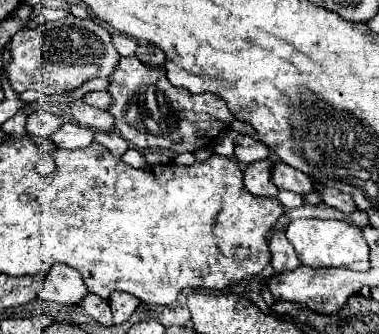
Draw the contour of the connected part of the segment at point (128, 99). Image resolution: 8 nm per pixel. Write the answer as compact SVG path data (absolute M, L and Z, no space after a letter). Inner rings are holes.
M121 58L119 68L111 76L107 88L113 96L111 114L115 116L115 130L135 148L161 148L171 152L195 152L211 146L213 140L229 128L235 116L217 94L195 96L189 90L175 88L165 76L165 68L149 68L139 58Z

